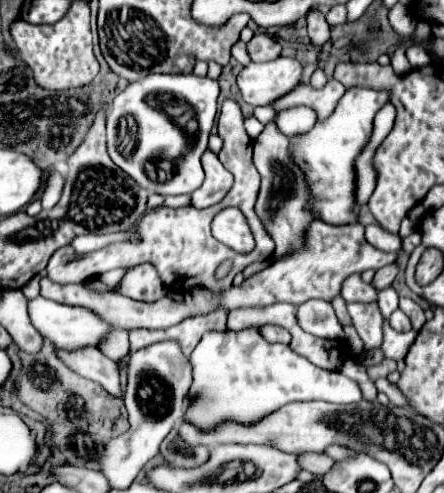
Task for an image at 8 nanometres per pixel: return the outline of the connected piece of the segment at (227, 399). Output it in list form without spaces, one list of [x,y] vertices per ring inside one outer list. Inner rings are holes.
[[[244,328],[242,332],[206,332],[190,354],[190,364],[194,378],[190,392],[198,392],[198,400],[186,408],[184,420],[190,420],[196,428],[216,428],[216,424],[226,420],[236,420],[236,424],[256,424],[262,416],[298,400],[324,400],[334,404],[354,404],[362,400],[362,392],[354,380],[342,376],[340,372],[326,372],[324,368],[314,366],[310,360],[292,352],[286,344],[268,342],[260,334],[260,328]]]

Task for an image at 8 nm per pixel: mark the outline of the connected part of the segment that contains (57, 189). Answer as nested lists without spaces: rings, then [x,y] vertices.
[[[54,172],[54,174],[48,178],[46,190],[44,190],[44,194],[42,194],[42,208],[44,208],[44,210],[50,210],[50,208],[54,208],[54,204],[58,204],[60,196],[62,196],[62,186],[64,186],[64,182],[62,182],[60,174]]]

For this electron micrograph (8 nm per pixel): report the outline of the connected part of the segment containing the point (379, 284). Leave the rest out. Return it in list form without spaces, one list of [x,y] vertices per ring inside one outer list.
[[[392,264],[392,266],[386,266],[386,268],[380,268],[380,270],[376,272],[374,280],[372,280],[372,286],[374,286],[376,290],[388,288],[388,286],[392,284],[392,280],[396,278],[396,274],[398,274],[398,266],[396,266],[396,264]]]

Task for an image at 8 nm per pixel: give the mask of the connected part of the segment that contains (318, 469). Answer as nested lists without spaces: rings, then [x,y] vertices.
[[[308,452],[308,454],[298,454],[298,462],[304,470],[308,472],[314,472],[314,474],[326,474],[332,466],[334,466],[334,460],[326,454],[314,454],[314,452]]]

